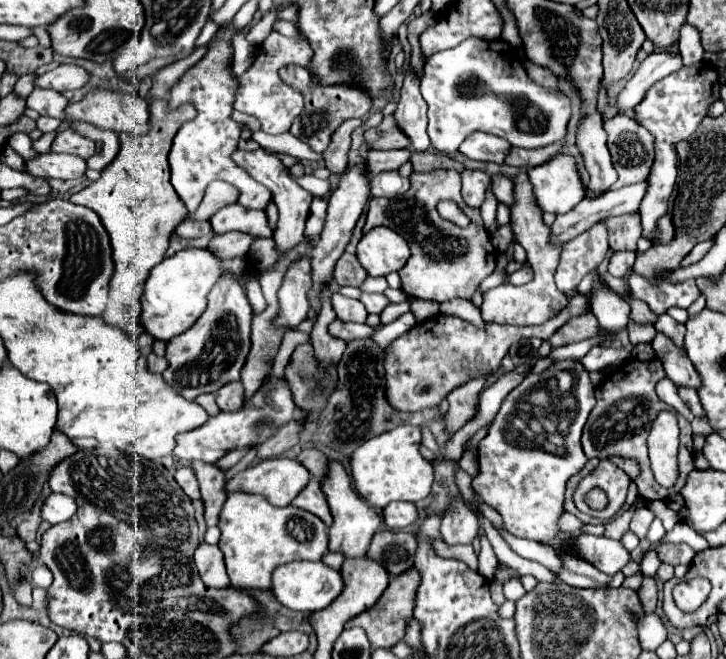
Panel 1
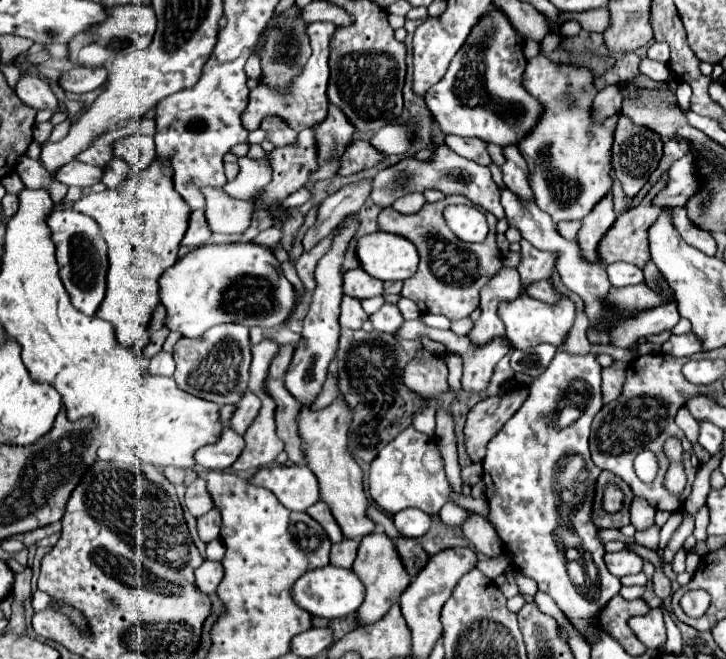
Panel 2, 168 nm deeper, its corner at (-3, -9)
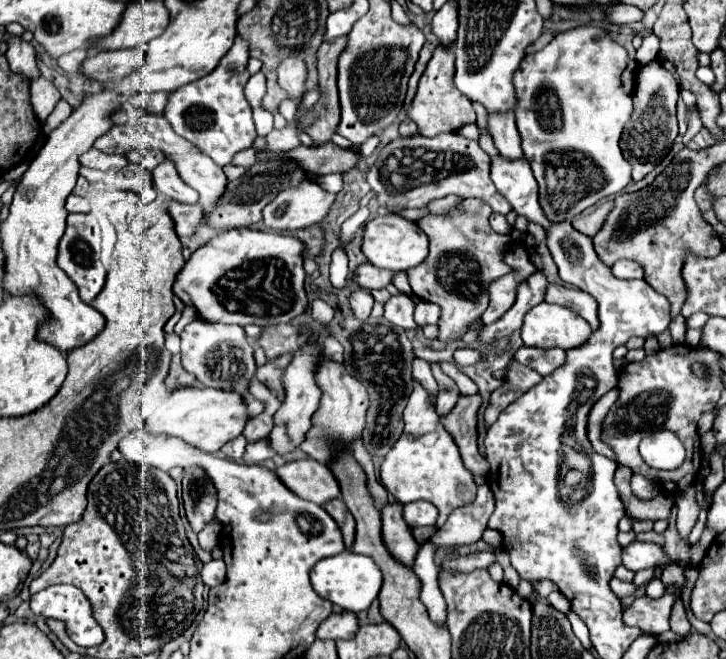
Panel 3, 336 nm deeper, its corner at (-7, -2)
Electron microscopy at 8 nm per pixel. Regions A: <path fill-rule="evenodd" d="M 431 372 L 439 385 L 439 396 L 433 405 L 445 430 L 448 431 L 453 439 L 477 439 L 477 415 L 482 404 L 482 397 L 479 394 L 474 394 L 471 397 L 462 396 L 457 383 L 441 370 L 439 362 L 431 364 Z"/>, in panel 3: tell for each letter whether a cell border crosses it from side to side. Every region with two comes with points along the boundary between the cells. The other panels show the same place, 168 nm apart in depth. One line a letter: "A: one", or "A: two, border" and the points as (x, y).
A: two, border (461, 395), (450, 411), (440, 418)

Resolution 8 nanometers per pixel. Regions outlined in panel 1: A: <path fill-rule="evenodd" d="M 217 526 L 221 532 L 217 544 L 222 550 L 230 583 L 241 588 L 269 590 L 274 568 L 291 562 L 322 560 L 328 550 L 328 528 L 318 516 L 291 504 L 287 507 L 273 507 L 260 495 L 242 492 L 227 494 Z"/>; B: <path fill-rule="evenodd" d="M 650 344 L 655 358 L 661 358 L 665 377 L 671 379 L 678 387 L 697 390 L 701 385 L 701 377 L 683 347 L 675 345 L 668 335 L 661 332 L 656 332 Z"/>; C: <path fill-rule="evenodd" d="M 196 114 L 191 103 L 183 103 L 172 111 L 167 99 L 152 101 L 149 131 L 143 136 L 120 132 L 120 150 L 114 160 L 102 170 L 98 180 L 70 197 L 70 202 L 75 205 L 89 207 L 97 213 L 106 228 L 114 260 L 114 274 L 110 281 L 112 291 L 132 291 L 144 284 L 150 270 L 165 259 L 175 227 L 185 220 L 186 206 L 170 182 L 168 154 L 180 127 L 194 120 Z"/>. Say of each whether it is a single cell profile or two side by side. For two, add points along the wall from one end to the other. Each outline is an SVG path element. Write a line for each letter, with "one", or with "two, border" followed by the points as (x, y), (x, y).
A: one
B: one
C: one

